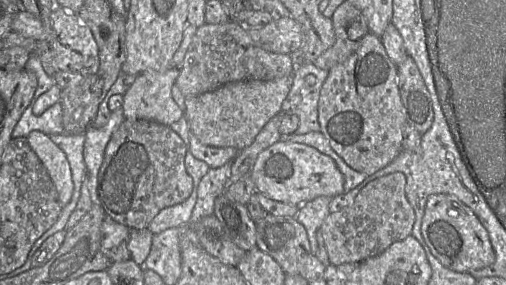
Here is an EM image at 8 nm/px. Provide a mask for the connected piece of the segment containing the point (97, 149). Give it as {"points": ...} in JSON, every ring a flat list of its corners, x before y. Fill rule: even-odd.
{"points":[[120,107,111,113,110,119,103,127,90,127,85,132,83,157,89,177,90,199,93,204,100,204,97,194,97,178,104,159,106,146,113,132,125,119,124,111]]}

